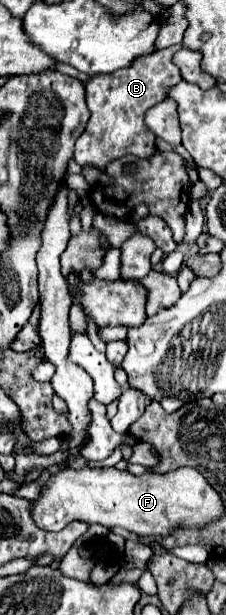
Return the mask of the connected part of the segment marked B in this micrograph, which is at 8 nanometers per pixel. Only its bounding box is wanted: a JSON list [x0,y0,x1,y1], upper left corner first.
[74,44,182,170]

